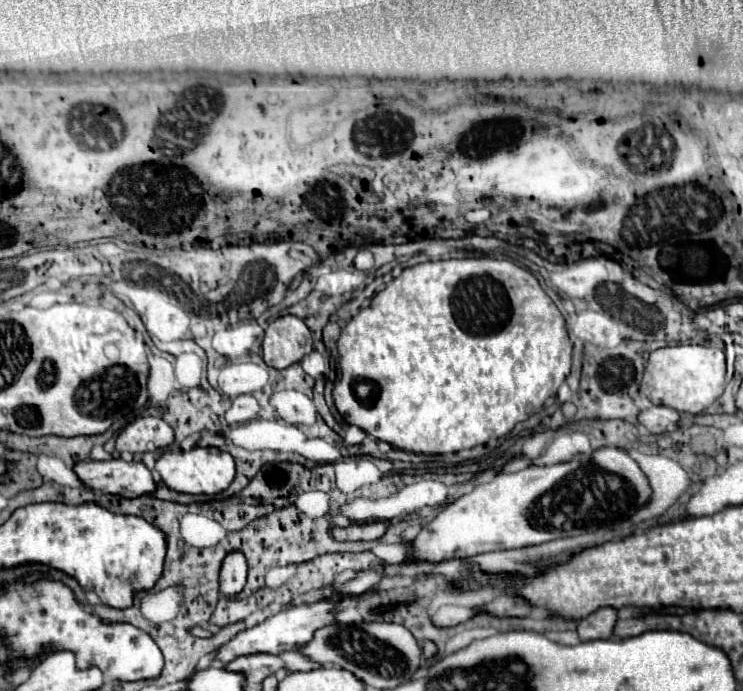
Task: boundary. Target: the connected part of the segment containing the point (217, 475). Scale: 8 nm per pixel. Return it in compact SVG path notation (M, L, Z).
M194 447L190 451L164 451L156 461L156 471L162 475L162 481L180 493L204 493L216 495L224 491L236 477L234 459L230 453L216 447Z

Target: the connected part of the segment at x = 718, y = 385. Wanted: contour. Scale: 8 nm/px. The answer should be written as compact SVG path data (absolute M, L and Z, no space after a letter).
M676 345L650 353L640 391L654 403L666 405L684 413L702 413L708 409L726 387L726 359L722 349L704 345Z

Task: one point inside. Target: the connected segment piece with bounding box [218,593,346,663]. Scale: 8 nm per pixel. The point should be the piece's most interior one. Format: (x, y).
(290, 629)

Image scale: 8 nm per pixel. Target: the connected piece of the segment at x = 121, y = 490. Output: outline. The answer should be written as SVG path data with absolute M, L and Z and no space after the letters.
M80 461L74 465L74 471L84 485L110 495L134 499L156 491L152 473L142 461Z

